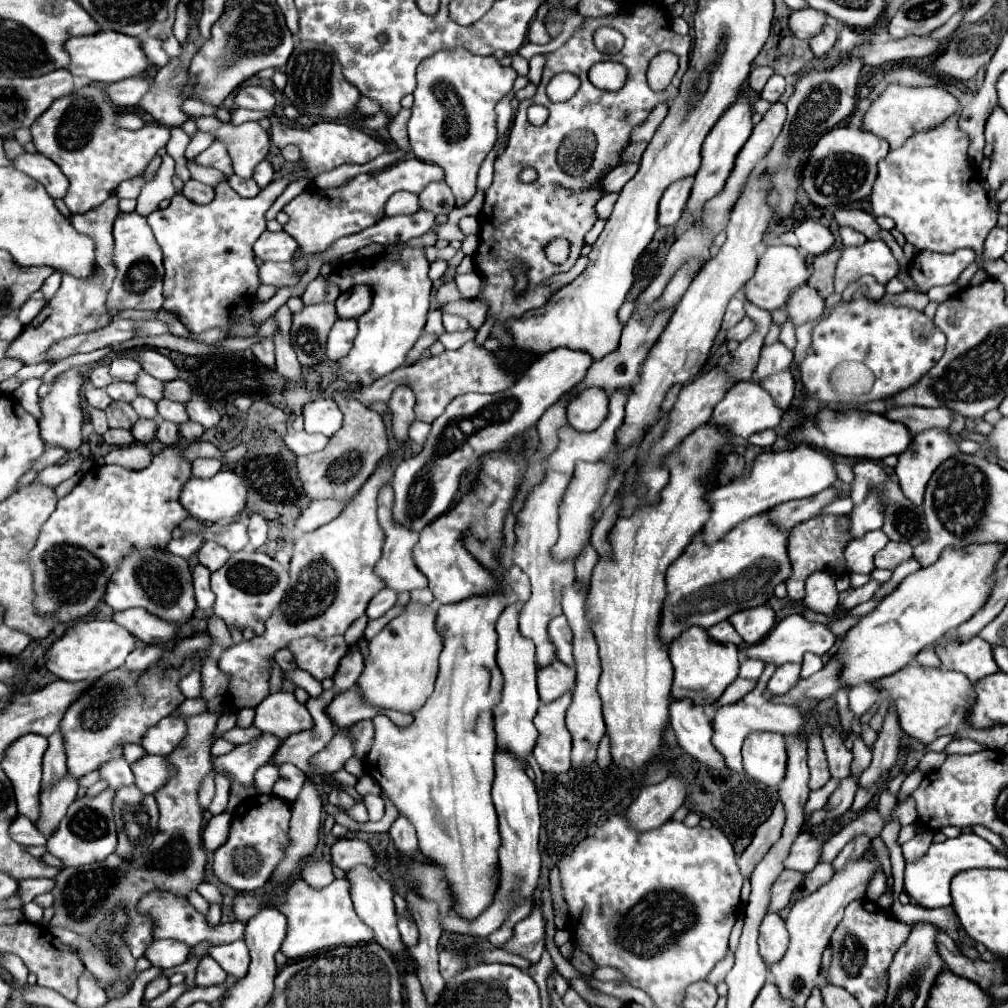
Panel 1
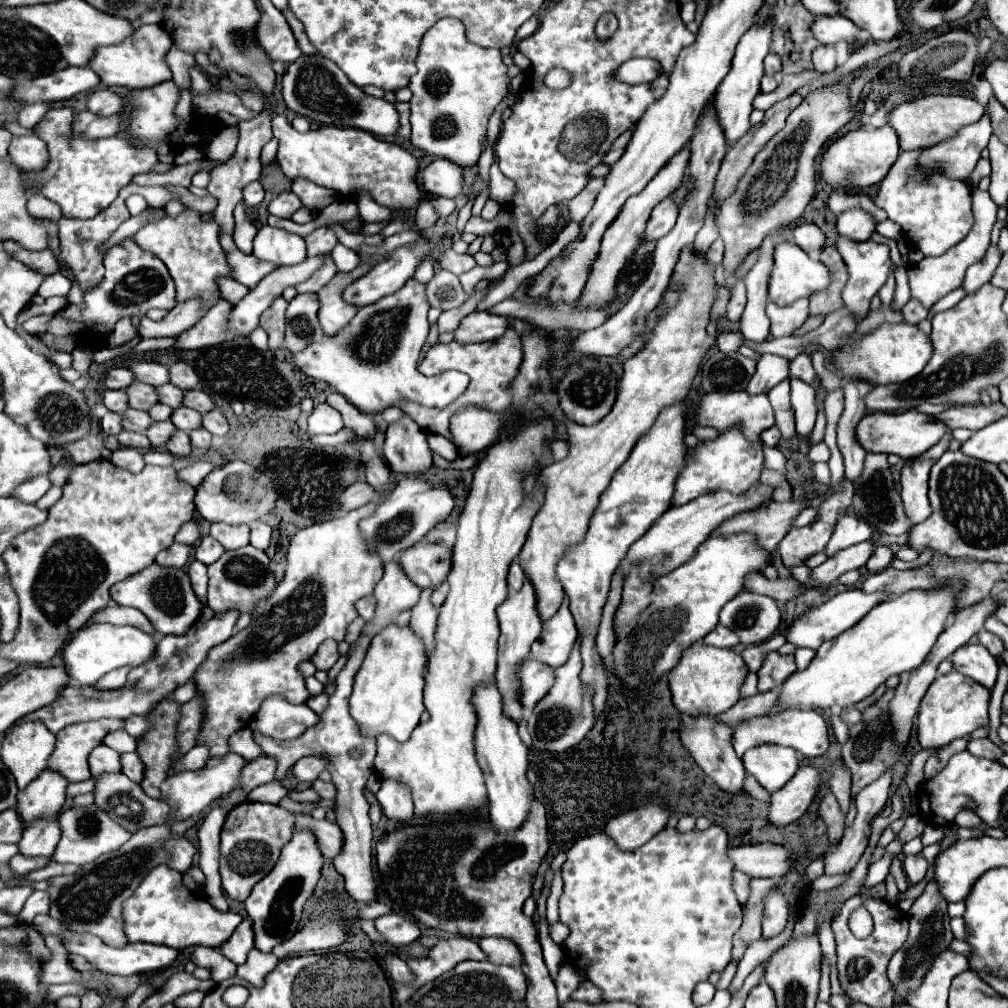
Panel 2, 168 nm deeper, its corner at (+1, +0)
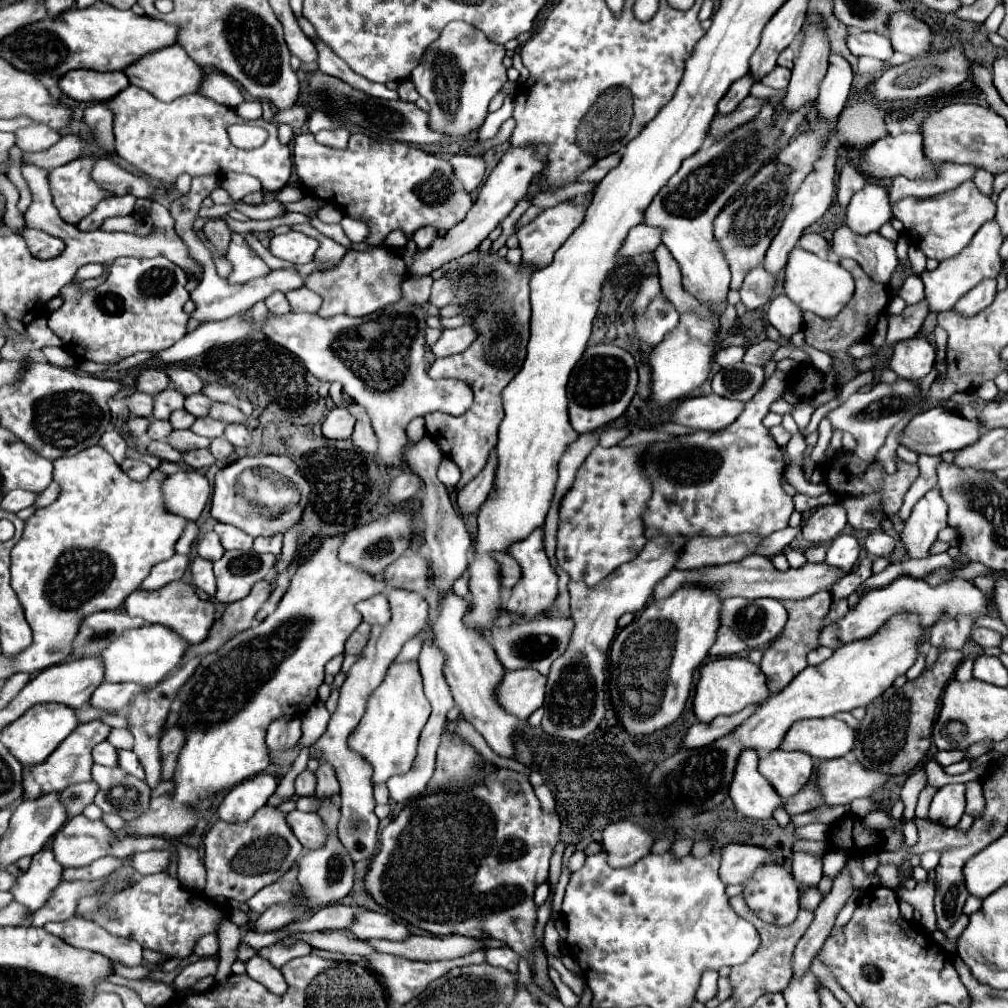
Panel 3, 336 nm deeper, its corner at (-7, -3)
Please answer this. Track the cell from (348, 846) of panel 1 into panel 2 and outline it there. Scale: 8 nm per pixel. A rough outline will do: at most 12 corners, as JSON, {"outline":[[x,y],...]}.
{"outline":[[296,814],[296,828],[316,834],[324,858],[334,860],[344,834],[338,824]]}

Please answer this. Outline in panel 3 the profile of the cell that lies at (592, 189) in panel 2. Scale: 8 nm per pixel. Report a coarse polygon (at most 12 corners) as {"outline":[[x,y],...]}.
{"outline":[[560,203],[518,229],[536,269],[582,223],[586,207]]}

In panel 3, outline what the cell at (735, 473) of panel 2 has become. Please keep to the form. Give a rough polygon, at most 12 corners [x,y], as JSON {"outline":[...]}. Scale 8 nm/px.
{"outline":[[776,369],[726,431],[646,445],[660,535],[788,527],[786,461],[762,425]]}

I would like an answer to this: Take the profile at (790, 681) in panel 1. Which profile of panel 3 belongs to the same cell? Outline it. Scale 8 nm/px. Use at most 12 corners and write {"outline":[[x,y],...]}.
{"outline":[[830,591],[788,599],[788,623],[760,669],[780,693],[820,647]]}

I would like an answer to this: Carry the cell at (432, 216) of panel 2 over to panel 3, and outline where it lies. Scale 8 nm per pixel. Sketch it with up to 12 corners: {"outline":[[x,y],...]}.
{"outline":[[422,227],[414,233],[420,251],[428,249],[438,237],[434,227]]}

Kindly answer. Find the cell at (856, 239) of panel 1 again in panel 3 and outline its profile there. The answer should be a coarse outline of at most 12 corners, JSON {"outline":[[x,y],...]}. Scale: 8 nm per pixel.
{"outline":[[886,189],[854,193],[846,225],[860,235],[894,217]]}

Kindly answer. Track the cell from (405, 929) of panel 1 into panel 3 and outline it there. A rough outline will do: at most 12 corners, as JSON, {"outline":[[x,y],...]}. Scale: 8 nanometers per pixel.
{"outline":[[360,911],[348,927],[358,939],[406,939],[388,913]]}

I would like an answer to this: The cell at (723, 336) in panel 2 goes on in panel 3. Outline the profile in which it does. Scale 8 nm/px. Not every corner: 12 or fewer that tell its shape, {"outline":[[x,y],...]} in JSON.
{"outline":[[726,347],[714,355],[720,367],[742,361],[744,347]]}

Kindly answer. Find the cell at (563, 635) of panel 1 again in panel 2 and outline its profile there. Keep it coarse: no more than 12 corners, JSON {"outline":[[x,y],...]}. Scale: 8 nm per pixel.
{"outline":[[565,594],[562,608],[532,644],[528,658],[558,668],[578,630]]}

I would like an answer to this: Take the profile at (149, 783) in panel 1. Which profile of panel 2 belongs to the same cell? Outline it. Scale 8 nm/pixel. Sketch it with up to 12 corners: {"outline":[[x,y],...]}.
{"outline":[[122,754],[122,772],[136,784],[144,780],[140,756]]}

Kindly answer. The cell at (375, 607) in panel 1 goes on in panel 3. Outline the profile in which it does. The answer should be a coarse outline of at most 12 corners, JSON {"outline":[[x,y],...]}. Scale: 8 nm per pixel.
{"outline":[[378,593],[356,605],[370,625],[386,625],[390,607]]}

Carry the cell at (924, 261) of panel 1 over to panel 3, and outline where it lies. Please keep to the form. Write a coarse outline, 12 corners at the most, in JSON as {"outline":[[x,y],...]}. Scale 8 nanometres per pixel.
{"outline":[[998,223],[920,277],[930,311],[950,311],[1002,261]]}

